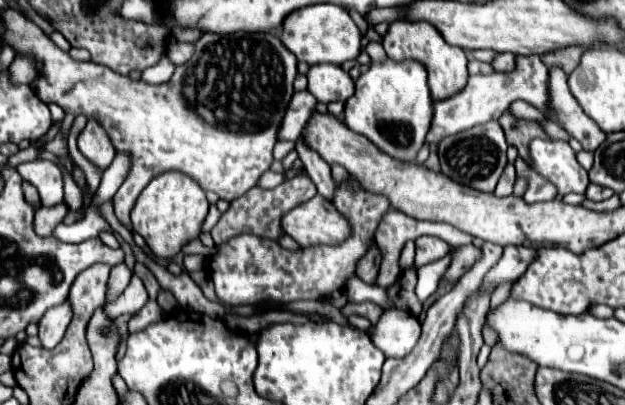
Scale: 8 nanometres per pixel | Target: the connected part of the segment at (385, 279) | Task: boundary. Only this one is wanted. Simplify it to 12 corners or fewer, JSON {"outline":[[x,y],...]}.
{"outline":[[389,210],[375,232],[383,252],[375,286],[401,276],[399,254],[407,240],[439,236],[459,248],[473,236],[449,224],[415,220]]}

